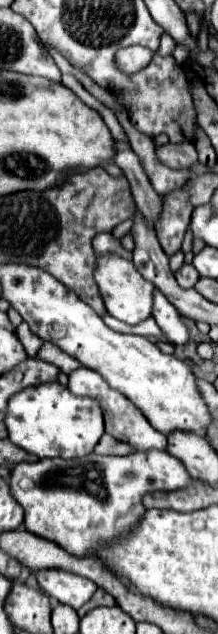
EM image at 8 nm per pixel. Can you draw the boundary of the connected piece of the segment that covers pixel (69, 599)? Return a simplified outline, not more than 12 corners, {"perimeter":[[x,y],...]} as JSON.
{"perimeter":[[36,570],[44,594],[76,610],[98,588],[66,570]]}

